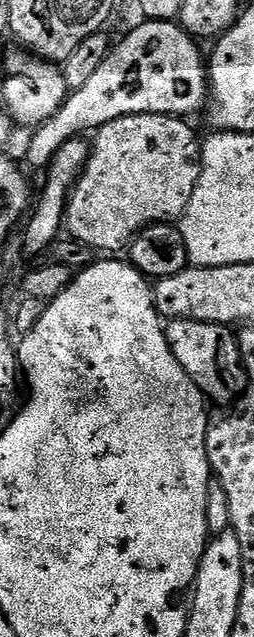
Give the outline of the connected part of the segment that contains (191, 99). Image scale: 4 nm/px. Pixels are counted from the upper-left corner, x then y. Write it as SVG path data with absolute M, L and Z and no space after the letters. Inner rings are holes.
M147 20L142 22L120 44L116 43L108 52L105 62L97 66L85 86L74 89L68 95L67 101L44 124L36 127L30 134L31 141L27 144L27 160L39 170L46 169L53 154L65 146L65 142L82 137L86 128L98 130L109 122L122 116L137 114L161 114L162 116L177 116L191 118L195 111L202 109L209 100L209 81L207 79L208 65L205 56L199 53L200 45L193 37L180 28L178 23L169 20Z

